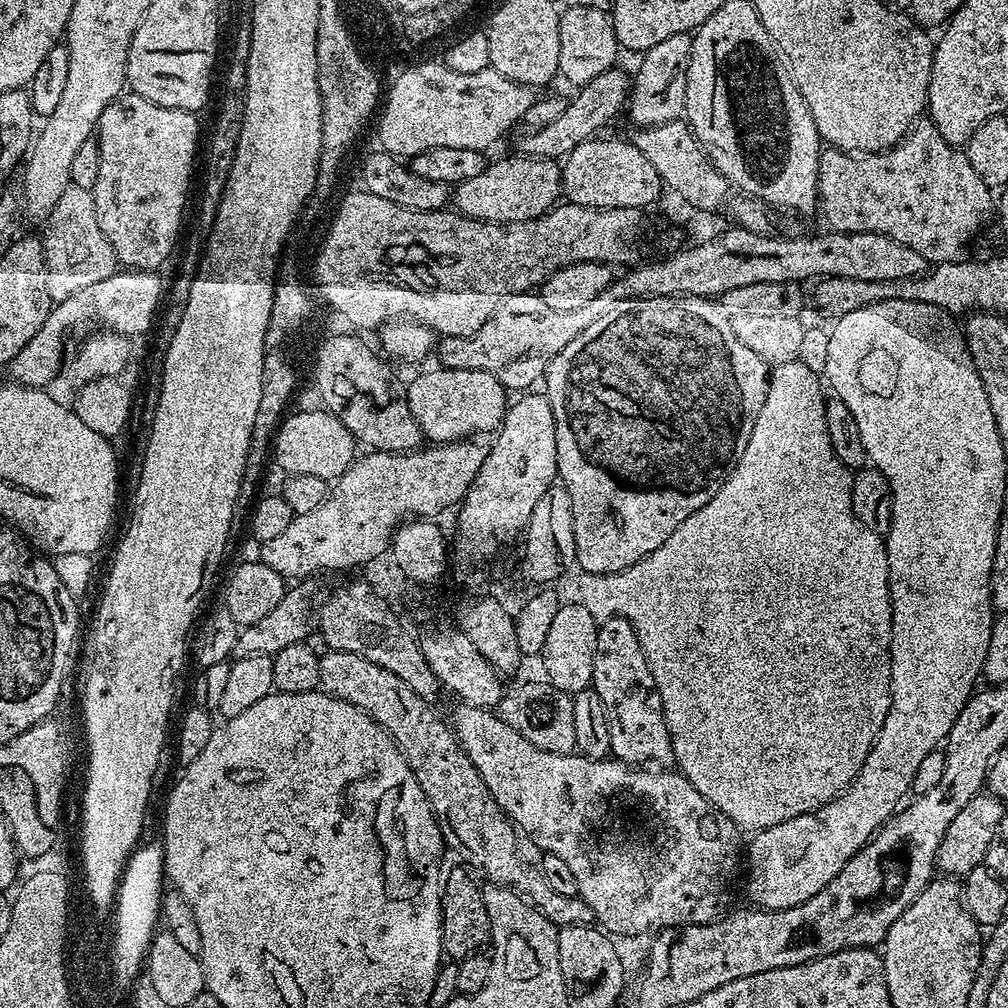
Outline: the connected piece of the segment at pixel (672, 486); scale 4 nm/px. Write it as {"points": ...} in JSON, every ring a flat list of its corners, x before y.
{"points":[[659,296,649,300,627,300,620,304,612,315,606,318,598,318,594,326,586,326,574,342,567,344,559,354,550,362,548,372,551,373,547,381,546,395,554,410,554,422,556,423,556,471,559,479,570,494,572,503,572,529,574,530,574,546,576,551,574,559,580,563,580,572,591,574,597,578,603,578,621,572,623,568,634,566,642,558,646,558,694,510,706,506,714,494,718,494,720,484,728,475,736,457,742,454,744,441,748,439,750,430,762,410,762,402,766,402,768,393,769,365,764,363,754,350,742,346,735,336,724,332,716,324,707,324,696,313,696,307,702,304,698,296]]}

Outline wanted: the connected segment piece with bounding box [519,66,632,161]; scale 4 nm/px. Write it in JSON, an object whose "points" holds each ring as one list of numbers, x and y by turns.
{"points":[[620,66,607,68,598,78,591,80,589,84,579,89,580,96,572,96,568,105,554,122,541,129,524,130,520,136,519,151,533,160,555,160,567,156,574,146,578,146,584,140,593,139,599,128,604,128,616,115,625,111,632,90,632,76,624,73]]}

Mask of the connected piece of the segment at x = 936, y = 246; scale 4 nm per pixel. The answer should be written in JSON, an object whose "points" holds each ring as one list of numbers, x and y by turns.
{"points":[[920,122,909,131,907,137,900,141,895,148,885,148,883,152,875,154,849,154,840,151,838,148,829,147,827,150,821,151,820,154,820,198,819,207,824,208,824,216,828,219,827,227,837,232,877,232,878,234,886,234,890,238,894,238,894,242,902,242,902,246,910,246,910,250,918,250,918,254,922,254,922,258,926,258,933,265,951,264,959,261,965,255,964,247,975,238,983,226,994,212,994,192,982,182,982,178,978,178,978,174,974,174,974,166,970,166,967,155,963,151,957,150,943,140,938,134,938,130,931,122]]}

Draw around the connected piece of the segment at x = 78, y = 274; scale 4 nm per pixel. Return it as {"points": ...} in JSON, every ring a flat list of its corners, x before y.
{"points":[[68,185,68,189,58,198,54,210,46,217,48,229,42,233,44,242,44,269,46,270,46,287,50,290,53,302,70,298,102,278,110,278,118,270,118,261,114,246,102,234,94,210,94,198,91,191,82,186]]}

